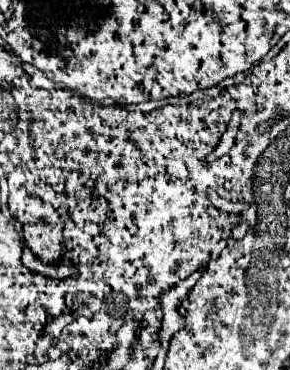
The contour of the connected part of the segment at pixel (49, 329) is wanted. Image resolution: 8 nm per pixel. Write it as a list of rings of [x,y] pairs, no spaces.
[[[60,315],[59,317],[52,318],[44,327],[43,334],[58,337],[61,334],[62,328],[71,323],[78,316],[80,315]]]

